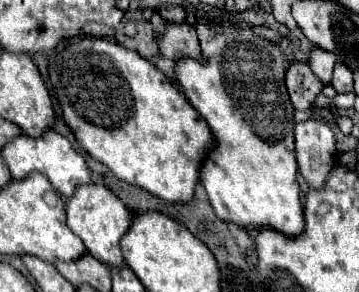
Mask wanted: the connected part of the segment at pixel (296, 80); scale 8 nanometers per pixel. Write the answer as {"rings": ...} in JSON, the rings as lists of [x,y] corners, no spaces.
{"rings":[[[291,63],[285,83],[295,111],[311,111],[315,97],[323,89],[321,81],[315,77],[307,63]]]}

